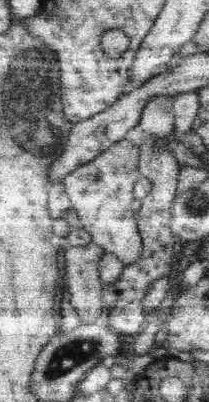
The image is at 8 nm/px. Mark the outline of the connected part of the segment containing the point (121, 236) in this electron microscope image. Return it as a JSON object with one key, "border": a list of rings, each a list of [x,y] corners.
{"border":[[[123,139],[111,145],[93,161],[81,165],[67,175],[62,187],[82,222],[92,242],[112,253],[126,265],[135,263],[141,257],[143,242],[136,224],[136,215],[130,211],[134,201],[133,189],[140,175],[140,147]]]}

